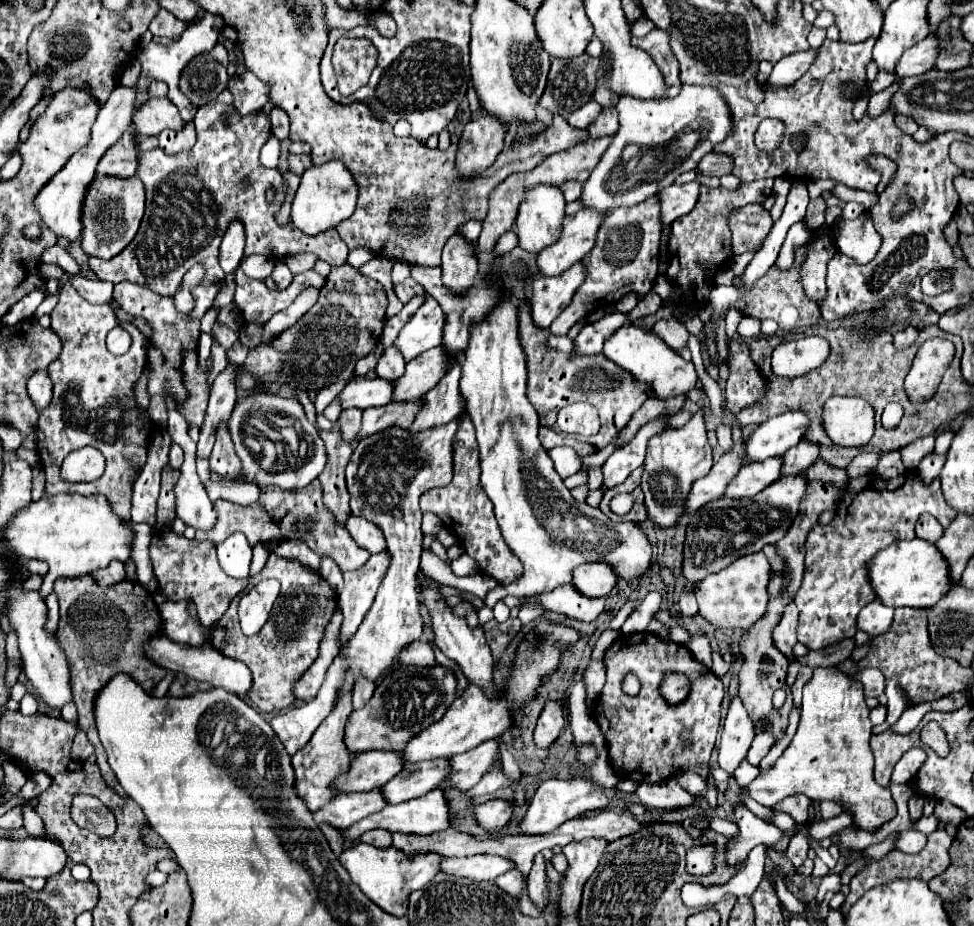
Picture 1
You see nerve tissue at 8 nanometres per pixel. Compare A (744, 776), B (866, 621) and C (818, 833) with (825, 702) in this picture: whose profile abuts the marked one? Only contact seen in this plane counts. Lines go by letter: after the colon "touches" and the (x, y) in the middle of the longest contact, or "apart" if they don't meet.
A: touches (752, 780)
B: apart
C: touches (851, 814)

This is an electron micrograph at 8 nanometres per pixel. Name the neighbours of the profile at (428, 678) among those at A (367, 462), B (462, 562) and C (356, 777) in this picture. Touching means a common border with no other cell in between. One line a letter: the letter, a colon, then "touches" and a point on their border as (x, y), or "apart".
A: touches (408, 664)
B: apart
C: touches (379, 749)

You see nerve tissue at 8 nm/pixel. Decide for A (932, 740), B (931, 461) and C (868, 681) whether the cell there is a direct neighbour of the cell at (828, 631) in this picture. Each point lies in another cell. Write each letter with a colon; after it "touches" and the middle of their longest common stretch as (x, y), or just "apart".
A: apart
B: touches (923, 477)
C: apart

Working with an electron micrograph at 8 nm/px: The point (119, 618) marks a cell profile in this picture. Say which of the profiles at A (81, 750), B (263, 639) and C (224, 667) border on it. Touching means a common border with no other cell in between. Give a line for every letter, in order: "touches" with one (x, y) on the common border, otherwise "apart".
A: touches (88, 739)
B: apart
C: touches (150, 658)

